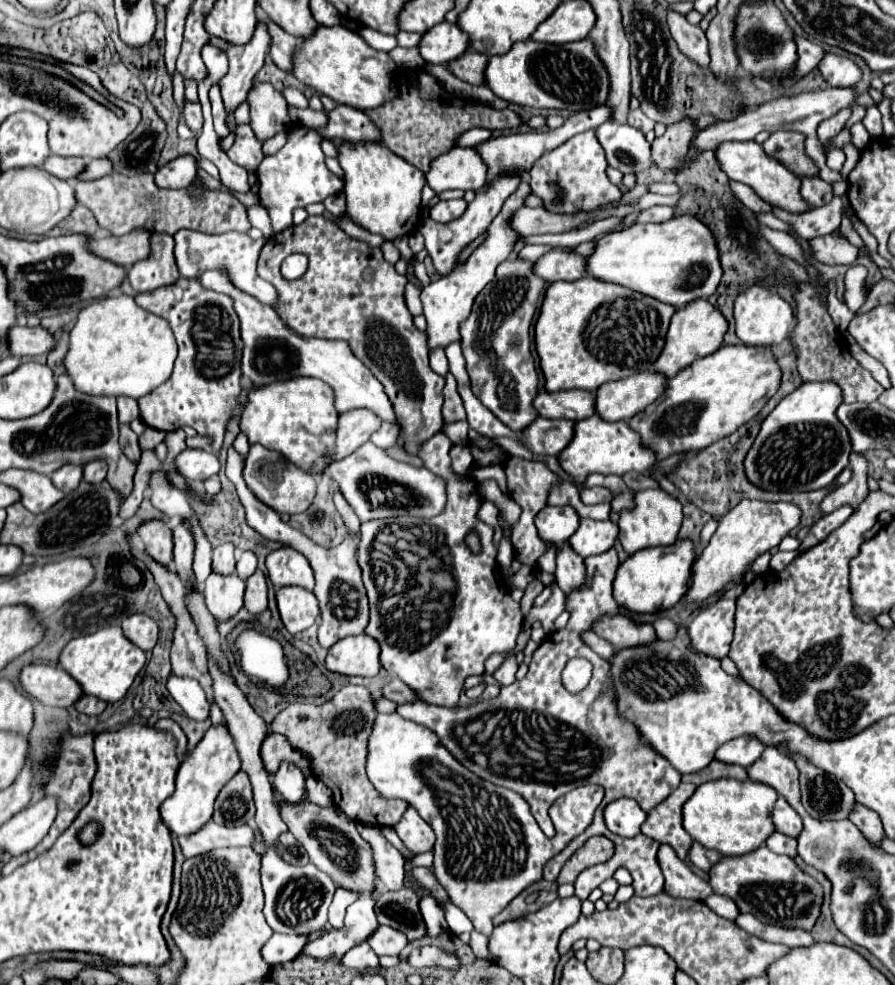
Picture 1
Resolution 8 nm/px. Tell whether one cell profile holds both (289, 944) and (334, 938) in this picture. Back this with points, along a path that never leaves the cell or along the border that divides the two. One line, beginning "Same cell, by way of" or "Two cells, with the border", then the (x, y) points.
Two cells, with the border (301, 955), (300, 952), (303, 950), (303, 947), (309, 941), (312, 941), (313, 939), (320, 937), (322, 934)

